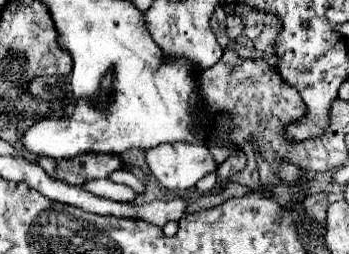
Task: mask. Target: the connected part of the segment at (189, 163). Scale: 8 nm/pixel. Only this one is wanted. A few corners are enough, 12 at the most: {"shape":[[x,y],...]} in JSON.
{"shape":[[206,145],[146,149],[160,185],[178,195],[216,169]]}

